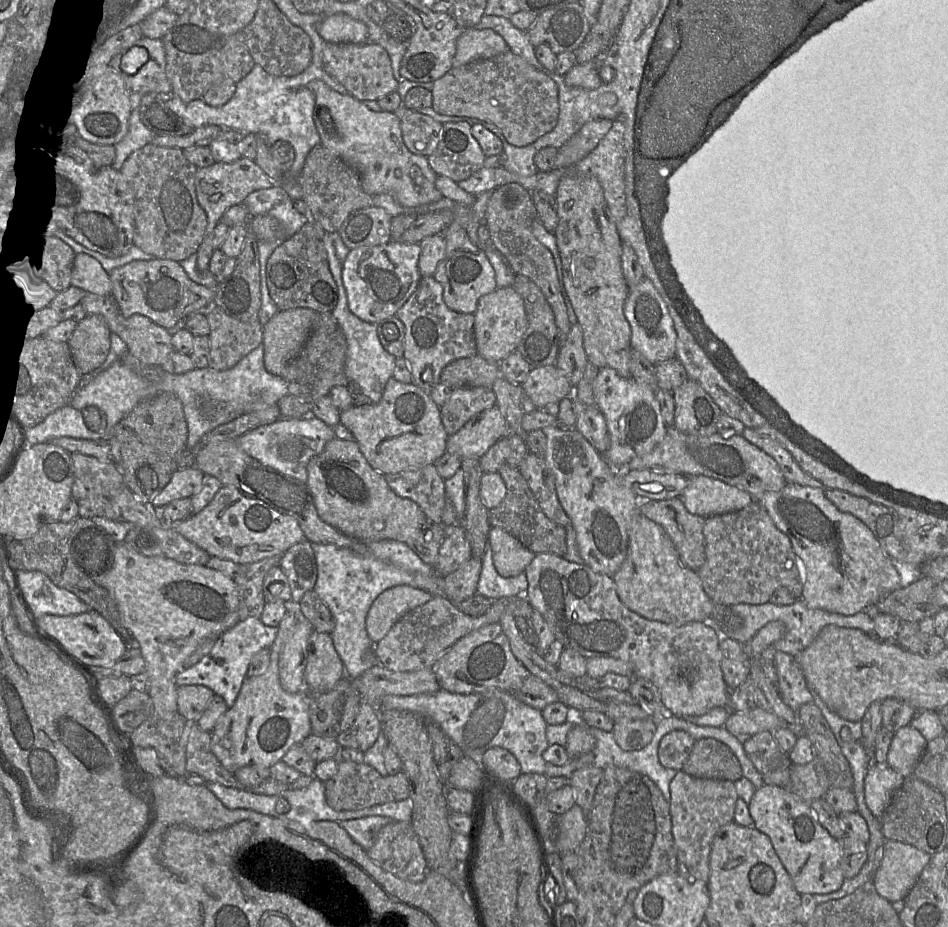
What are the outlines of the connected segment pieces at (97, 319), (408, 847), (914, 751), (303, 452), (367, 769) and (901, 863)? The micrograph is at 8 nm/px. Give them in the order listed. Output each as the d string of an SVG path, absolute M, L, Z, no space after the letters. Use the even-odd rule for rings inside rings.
M87 314L77 323L67 344L81 376L92 373L104 363L110 350L110 334L100 315Z
M393 821L382 827L367 853L382 869L412 883L422 882L429 870L411 823Z
M911 725L903 726L892 737L887 755L887 765L904 778L912 772L920 760L927 740Z
M310 415L300 419L280 418L274 423L262 425L246 432L237 439L237 442L248 455L263 465L307 483L310 460L319 454L334 437L332 427Z
M337 758L337 773L324 783L325 800L336 811L355 811L364 808L398 802L411 796L411 784L404 772L393 776L381 776L373 767L365 763L354 763Z
M886 840L883 859L871 882L877 893L890 903L904 900L929 859L929 854L913 846Z

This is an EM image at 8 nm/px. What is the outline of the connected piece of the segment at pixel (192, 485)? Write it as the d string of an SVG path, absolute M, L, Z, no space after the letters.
M196 466L178 469L165 488L150 502L153 507L165 507L175 500L191 498L202 486L205 474Z

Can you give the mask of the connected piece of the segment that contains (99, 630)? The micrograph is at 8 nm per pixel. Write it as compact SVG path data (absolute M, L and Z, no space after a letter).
M91 610L77 615L45 614L36 618L47 634L57 639L70 653L94 668L112 666L126 651L128 644L99 613Z

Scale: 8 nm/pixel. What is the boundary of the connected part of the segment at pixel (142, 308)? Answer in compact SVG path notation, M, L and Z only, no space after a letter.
M174 260L131 261L109 272L109 278L112 284L111 295L124 317L139 314L167 330L180 319L196 312L205 312L213 306L214 287L206 287L192 281L179 262Z

